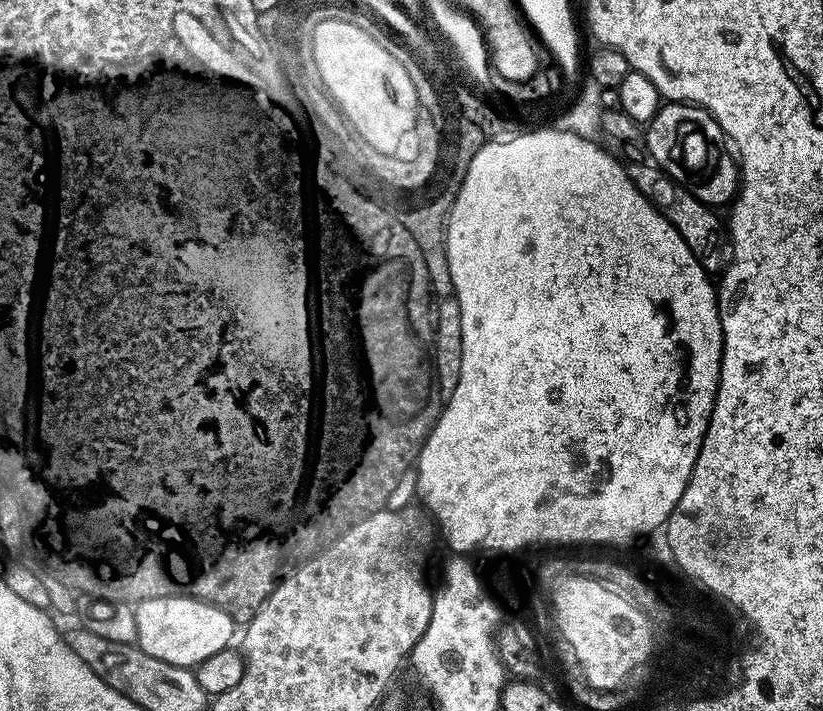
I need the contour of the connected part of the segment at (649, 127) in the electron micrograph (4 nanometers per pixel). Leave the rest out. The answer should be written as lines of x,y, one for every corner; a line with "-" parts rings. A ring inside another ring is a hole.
683,102
661,103
658,114
646,125
642,140
651,163
690,189
704,204
728,206
736,199
740,183
737,157
718,122
704,108

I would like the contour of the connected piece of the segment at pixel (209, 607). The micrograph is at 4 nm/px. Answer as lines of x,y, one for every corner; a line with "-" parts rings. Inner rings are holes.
192,596
150,598
139,601
135,605
135,610
138,622
136,644
146,654
154,654
154,658
162,658
162,662
192,668
206,658
210,658
210,654
218,654
233,643
232,617
205,600
195,600

